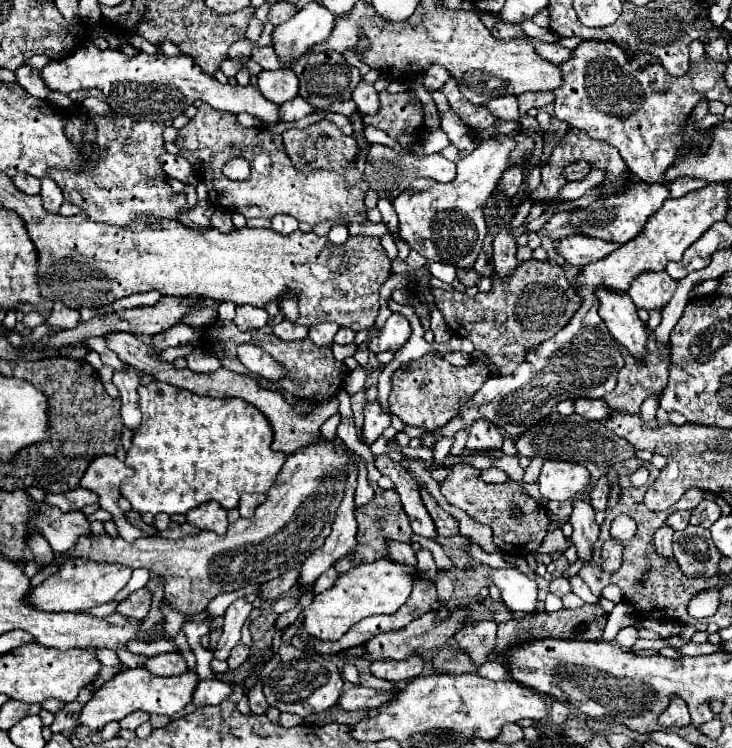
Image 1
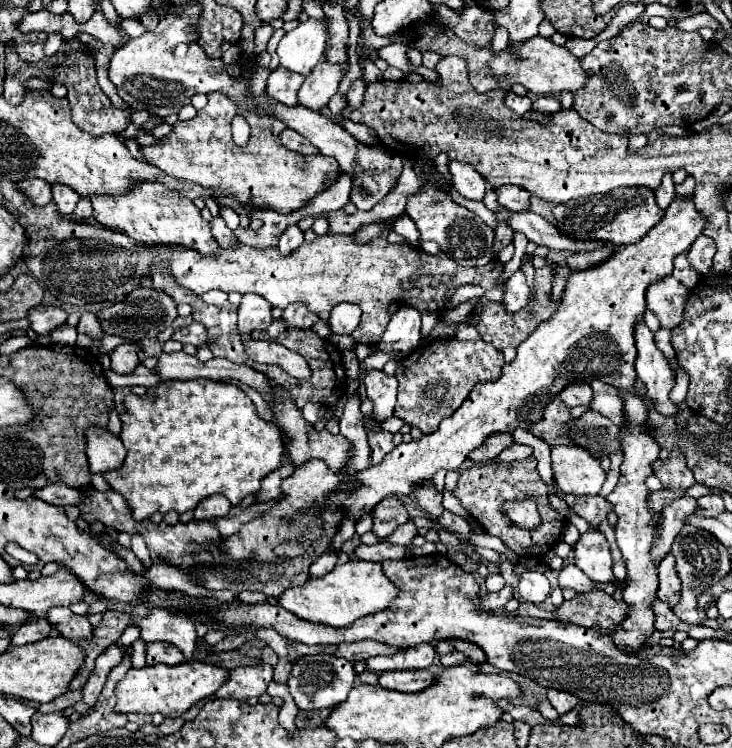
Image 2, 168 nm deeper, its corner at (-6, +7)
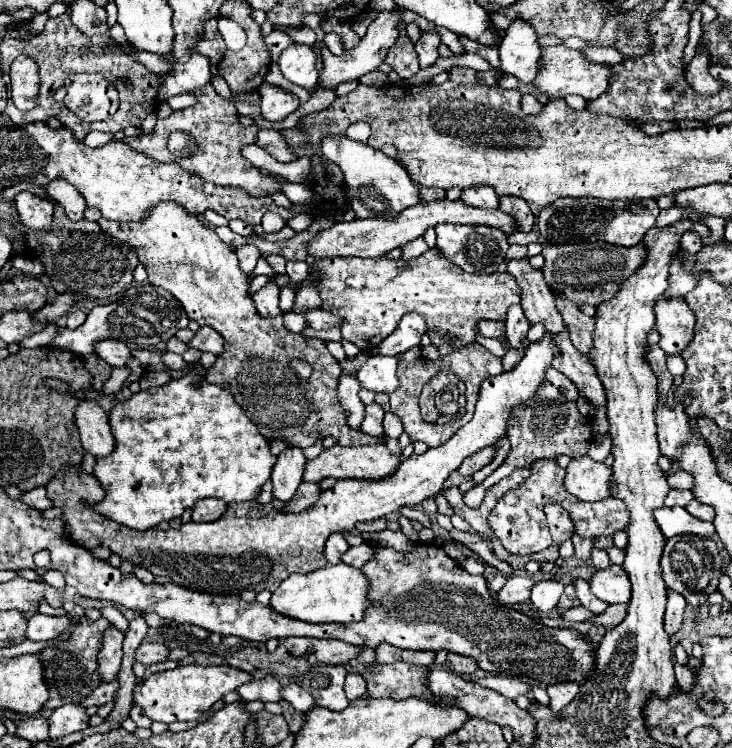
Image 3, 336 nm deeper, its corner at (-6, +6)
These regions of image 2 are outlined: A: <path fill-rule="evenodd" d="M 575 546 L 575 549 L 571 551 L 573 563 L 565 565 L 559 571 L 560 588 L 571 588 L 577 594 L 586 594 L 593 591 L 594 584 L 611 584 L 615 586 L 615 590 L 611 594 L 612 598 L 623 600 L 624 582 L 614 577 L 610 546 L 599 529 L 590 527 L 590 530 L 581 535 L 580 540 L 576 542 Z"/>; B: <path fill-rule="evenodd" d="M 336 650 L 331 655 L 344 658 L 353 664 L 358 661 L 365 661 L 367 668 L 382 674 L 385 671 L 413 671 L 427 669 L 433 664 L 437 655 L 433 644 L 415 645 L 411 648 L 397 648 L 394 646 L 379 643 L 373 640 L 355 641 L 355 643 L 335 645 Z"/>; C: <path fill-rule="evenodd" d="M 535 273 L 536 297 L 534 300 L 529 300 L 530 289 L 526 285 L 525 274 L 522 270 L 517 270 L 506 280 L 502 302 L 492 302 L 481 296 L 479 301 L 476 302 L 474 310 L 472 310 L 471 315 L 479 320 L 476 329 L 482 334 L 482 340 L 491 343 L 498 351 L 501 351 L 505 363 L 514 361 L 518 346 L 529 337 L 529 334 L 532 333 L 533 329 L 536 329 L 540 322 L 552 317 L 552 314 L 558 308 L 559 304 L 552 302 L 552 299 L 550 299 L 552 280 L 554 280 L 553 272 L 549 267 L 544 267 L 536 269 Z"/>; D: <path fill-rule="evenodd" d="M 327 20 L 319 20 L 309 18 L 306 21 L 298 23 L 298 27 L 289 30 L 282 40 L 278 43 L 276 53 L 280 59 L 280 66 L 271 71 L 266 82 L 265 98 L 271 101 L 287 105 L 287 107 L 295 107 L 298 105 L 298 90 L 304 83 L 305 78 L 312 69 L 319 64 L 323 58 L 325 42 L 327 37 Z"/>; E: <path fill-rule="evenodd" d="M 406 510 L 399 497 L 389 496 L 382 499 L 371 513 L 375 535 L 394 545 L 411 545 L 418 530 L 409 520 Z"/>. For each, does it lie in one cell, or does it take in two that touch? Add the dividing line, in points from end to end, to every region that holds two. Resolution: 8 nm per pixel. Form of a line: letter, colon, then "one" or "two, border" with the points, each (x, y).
A: two, border (572, 563), (584, 573), (594, 583)
B: two, border (399, 648), (397, 651), (389, 654), (370, 656), (366, 661)
C: two, border (529, 300), (519, 311), (510, 313), (506, 311), (501, 302)
D: two, border (280, 66), (298, 72), (305, 77)
E: two, border (409, 520), (395, 528), (383, 540)

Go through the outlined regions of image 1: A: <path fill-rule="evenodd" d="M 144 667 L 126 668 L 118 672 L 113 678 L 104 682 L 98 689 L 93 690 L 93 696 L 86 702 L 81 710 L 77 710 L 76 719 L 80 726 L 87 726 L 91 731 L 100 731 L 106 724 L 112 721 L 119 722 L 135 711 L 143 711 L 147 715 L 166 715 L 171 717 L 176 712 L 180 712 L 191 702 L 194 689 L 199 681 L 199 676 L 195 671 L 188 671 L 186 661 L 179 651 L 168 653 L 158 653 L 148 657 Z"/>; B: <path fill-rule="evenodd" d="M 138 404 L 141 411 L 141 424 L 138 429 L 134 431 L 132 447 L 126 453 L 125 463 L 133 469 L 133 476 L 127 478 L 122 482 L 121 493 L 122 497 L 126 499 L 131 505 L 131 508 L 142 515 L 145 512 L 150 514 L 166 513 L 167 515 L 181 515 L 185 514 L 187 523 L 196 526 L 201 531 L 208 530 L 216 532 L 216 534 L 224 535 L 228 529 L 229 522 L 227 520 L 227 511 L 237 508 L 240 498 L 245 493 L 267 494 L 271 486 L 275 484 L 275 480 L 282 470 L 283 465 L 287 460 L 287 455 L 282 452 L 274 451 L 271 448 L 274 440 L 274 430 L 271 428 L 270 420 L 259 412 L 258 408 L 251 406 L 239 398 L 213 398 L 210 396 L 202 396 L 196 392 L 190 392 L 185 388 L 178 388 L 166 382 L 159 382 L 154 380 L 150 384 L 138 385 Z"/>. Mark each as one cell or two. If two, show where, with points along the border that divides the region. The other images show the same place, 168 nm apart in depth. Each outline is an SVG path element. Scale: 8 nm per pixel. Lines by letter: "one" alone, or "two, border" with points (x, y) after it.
A: two, border (144, 667), (156, 675), (164, 676), (176, 675), (187, 671)
B: two, border (226, 511), (217, 501), (212, 500), (193, 507), (186, 514)

